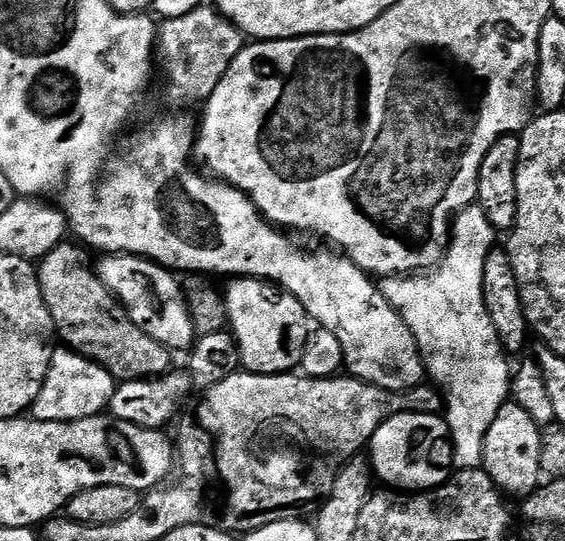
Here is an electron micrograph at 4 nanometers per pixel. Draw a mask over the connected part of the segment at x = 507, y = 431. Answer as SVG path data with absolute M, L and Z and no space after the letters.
M514 401L504 403L493 425L489 425L489 433L485 433L481 469L498 485L504 496L511 498L512 495L516 501L526 499L541 486L544 478L541 469L541 428Z

